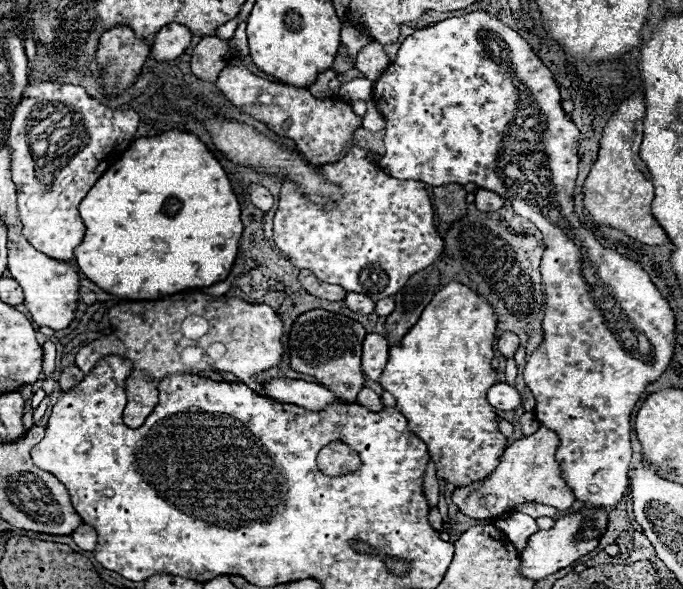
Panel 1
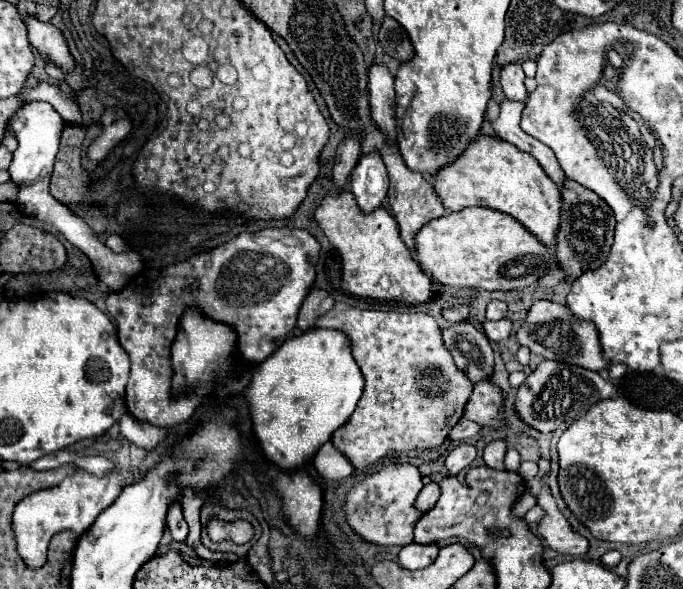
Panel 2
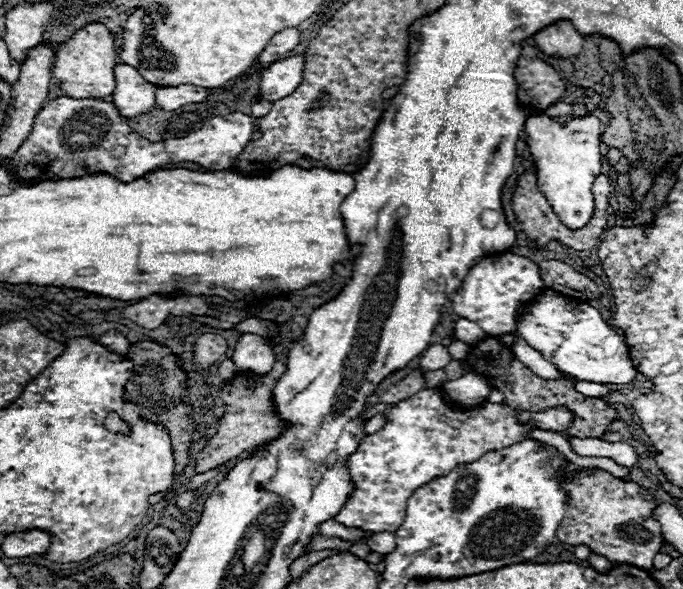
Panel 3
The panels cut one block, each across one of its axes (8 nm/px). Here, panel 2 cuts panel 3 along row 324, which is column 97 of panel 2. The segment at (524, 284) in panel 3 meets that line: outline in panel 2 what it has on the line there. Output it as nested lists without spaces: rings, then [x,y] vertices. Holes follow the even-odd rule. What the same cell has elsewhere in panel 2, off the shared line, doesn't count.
[[[76,470],[72,476],[66,476],[60,486],[40,490],[40,492],[26,496],[16,506],[14,516],[12,516],[18,552],[24,558],[24,562],[30,568],[40,568],[46,562],[48,542],[54,534],[58,534],[62,530],[72,530],[80,536],[82,532],[86,532],[92,526],[92,522],[96,520],[96,516],[116,500],[116,496],[122,490],[122,486],[120,486],[122,478],[128,478],[132,482],[132,474],[128,470],[112,472],[112,474],[106,474],[104,478],[96,478],[84,470]]]

